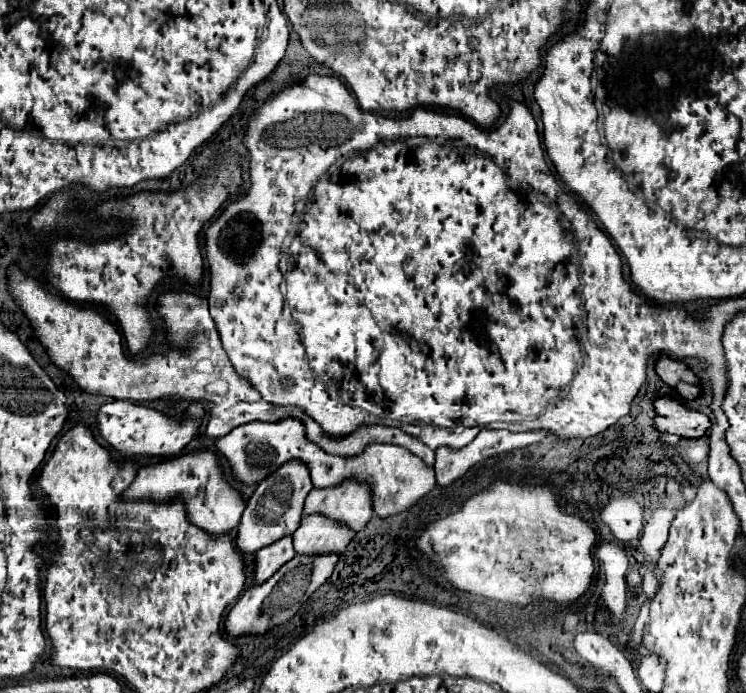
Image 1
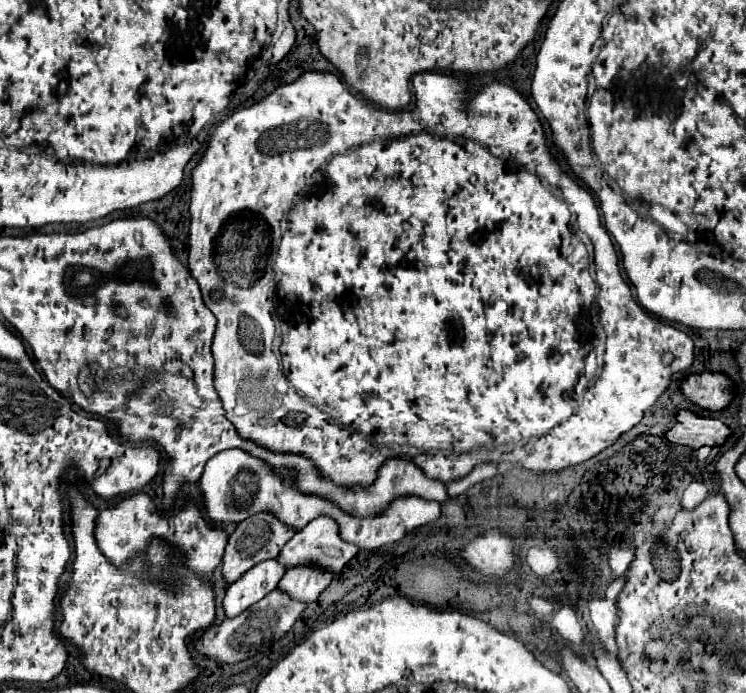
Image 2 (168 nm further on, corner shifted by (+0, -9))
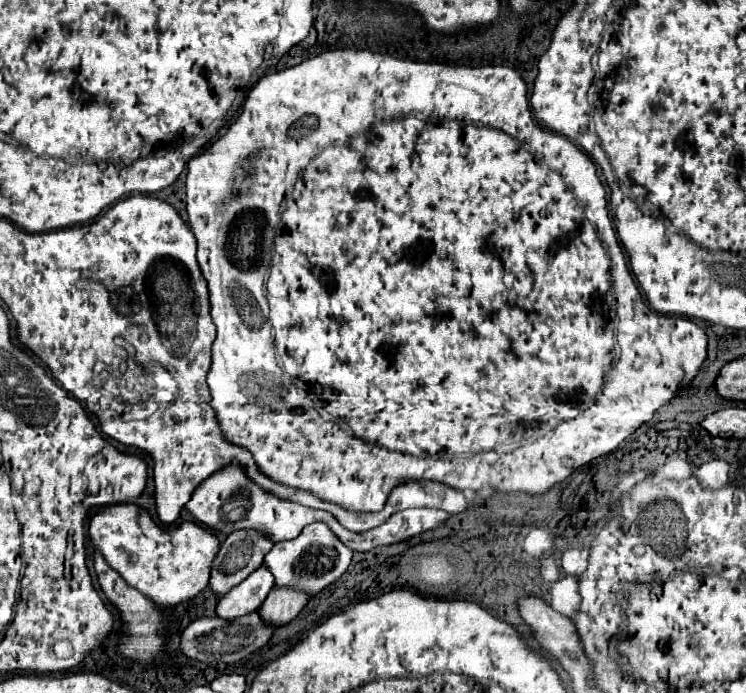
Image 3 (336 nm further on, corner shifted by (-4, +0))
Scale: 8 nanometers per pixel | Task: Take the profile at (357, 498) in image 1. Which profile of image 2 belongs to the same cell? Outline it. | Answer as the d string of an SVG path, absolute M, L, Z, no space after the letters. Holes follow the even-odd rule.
M319 516L315 520L311 520L309 524L305 524L305 528L301 528L281 550L279 554L279 560L281 564L285 564L285 568L291 568L291 566L299 566L299 564L319 564L327 570L333 570L333 572L339 572L355 554L357 554L359 546L357 544L351 544L347 540L341 540L339 536L339 526L337 522L331 518L331 516Z

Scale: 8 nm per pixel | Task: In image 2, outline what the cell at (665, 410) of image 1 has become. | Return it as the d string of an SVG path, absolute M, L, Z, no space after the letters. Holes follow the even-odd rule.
M679 410L675 416L675 426L665 434L673 444L683 444L689 448L719 446L729 436L729 428L721 420L701 418L695 412Z

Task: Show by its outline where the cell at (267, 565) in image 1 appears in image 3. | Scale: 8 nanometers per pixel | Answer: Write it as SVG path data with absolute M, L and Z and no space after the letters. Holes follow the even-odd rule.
M259 567L243 583L233 587L225 597L219 599L215 615L227 621L249 615L261 607L271 587L273 587L273 575L265 571L265 567Z

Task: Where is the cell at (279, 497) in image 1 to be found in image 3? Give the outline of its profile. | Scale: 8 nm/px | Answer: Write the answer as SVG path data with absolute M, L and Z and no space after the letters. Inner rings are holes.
M235 531L229 535L213 559L209 589L219 597L229 593L263 563L271 547L273 543L261 539L255 531Z

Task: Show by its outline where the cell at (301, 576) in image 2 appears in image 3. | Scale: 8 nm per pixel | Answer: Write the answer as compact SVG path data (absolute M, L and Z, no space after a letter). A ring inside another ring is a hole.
M277 587L267 595L265 603L259 609L259 617L265 625L281 627L297 617L297 613L309 601L307 595L297 595L297 591L277 591Z

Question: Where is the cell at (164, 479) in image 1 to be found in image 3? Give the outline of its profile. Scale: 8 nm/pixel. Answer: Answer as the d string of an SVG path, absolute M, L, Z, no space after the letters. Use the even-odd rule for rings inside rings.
M133 503L101 509L91 517L89 537L95 547L127 585L141 591L157 609L177 607L201 593L209 583L211 561L219 551L219 541L201 525L183 521L177 527L157 525L149 513Z

